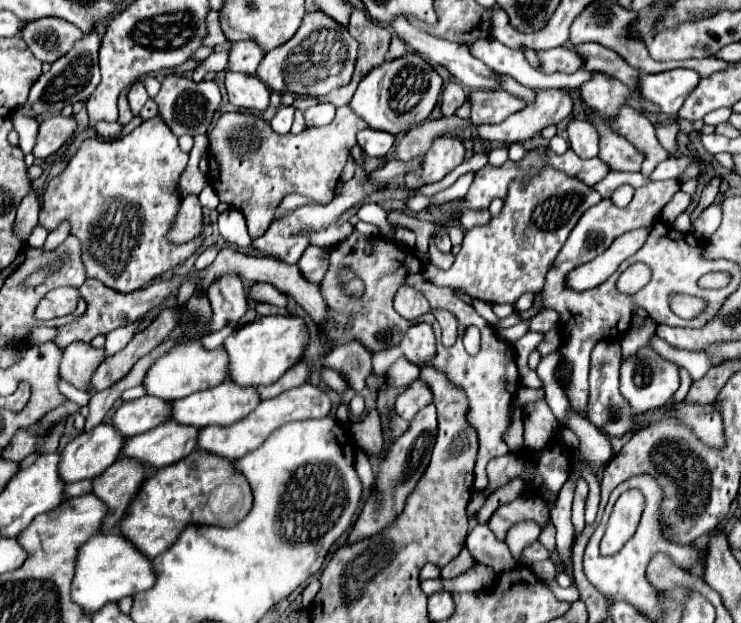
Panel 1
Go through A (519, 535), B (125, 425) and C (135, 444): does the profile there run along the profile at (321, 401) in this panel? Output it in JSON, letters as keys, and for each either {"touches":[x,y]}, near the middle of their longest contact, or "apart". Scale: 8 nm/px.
{"A":"apart","B":"apart","C":{"touches":[197,438]}}

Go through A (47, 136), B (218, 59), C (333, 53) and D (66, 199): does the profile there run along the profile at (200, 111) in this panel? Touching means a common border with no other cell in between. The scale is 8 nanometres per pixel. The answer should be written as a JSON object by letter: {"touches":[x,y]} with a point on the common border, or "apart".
{"A":"apart","B":{"touches":[193,79]},"C":"apart","D":{"touches":[167,125]}}

